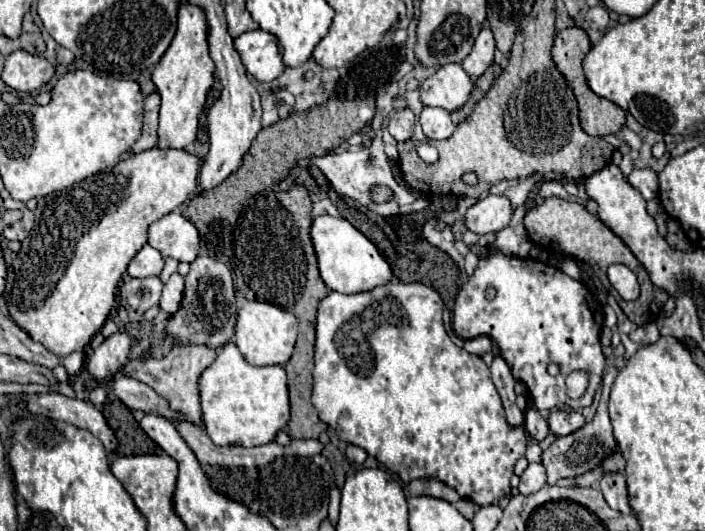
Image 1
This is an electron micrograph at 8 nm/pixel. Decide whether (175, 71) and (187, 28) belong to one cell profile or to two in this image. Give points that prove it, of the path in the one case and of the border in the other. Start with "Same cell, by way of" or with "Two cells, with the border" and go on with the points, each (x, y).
Same cell, by way of (179, 57)

